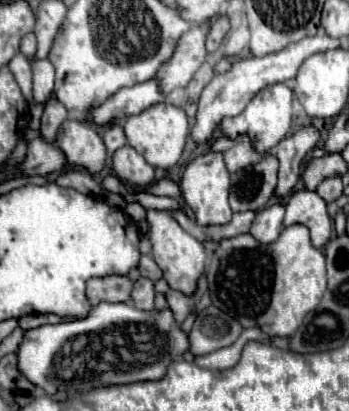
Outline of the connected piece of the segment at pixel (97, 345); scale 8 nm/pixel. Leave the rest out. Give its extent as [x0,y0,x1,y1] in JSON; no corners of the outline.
[16,303,188,395]

